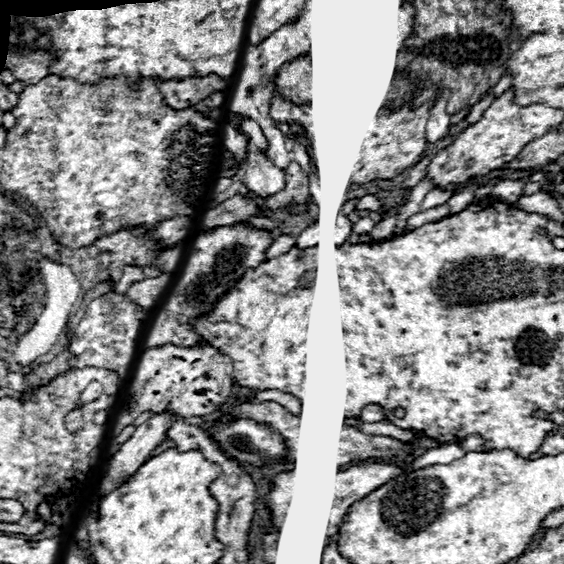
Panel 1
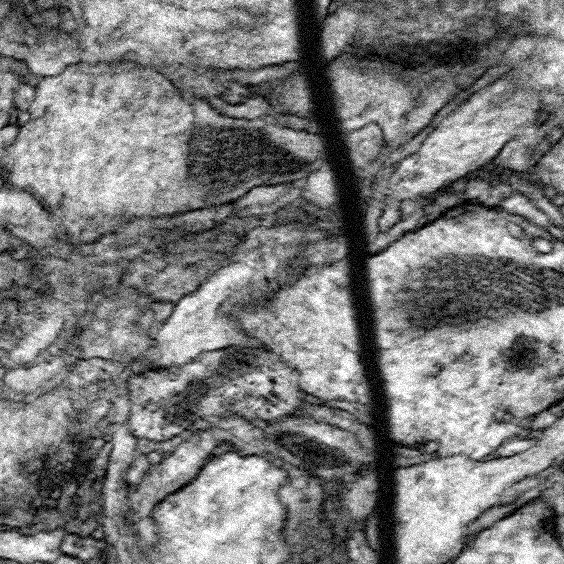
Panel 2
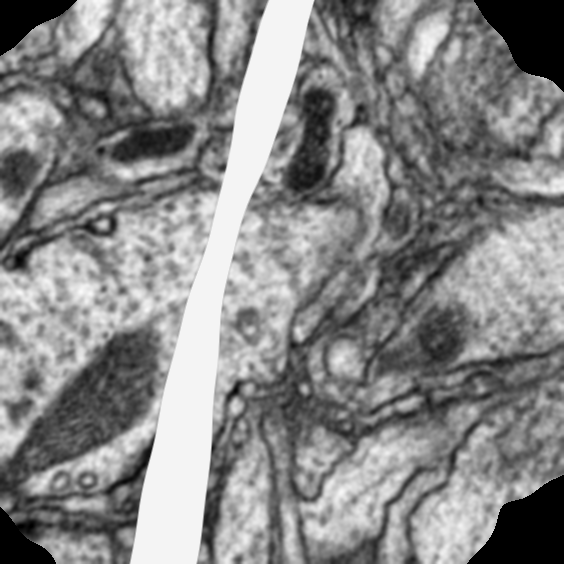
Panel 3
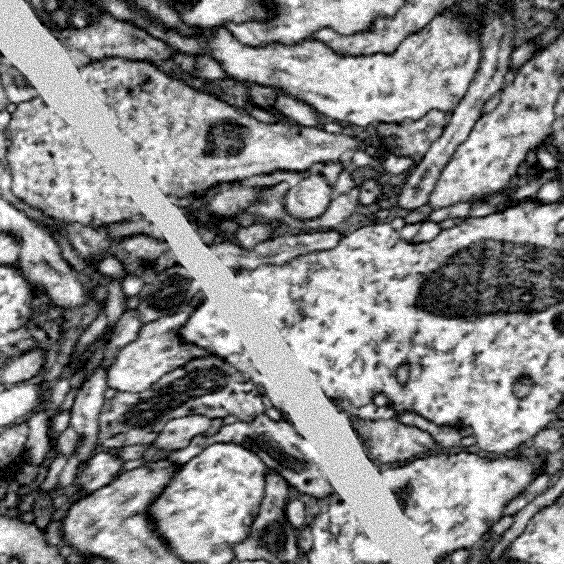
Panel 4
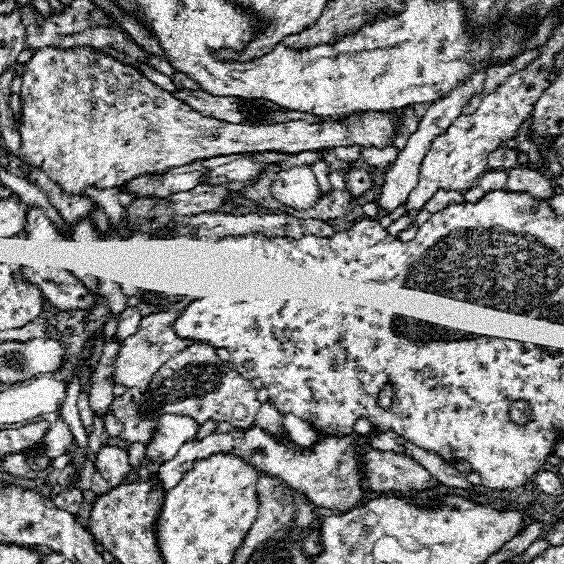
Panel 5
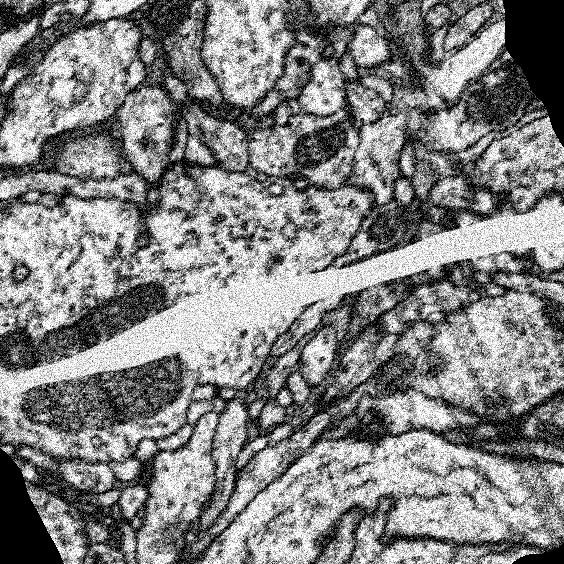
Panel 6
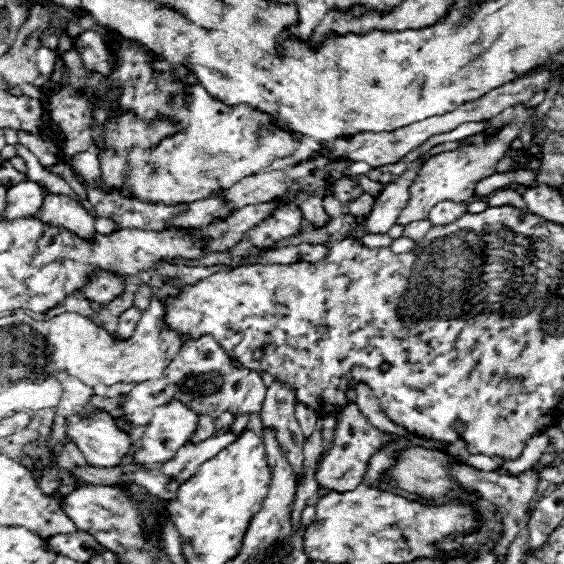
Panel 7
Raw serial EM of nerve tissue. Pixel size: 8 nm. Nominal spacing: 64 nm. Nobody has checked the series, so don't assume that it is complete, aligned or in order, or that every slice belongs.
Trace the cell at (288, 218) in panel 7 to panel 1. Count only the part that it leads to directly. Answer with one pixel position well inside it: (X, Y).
(261, 174)

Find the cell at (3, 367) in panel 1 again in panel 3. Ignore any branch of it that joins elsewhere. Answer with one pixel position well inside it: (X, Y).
(469, 10)

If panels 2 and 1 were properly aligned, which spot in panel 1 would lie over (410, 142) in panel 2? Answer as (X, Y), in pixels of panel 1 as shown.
(446, 136)

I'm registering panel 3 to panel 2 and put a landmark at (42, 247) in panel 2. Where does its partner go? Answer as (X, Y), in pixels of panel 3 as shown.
(511, 163)

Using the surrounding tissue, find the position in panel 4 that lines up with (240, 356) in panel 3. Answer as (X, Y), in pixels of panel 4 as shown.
(391, 261)

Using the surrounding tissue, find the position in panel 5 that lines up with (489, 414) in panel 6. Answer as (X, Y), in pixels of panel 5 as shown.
(139, 80)

